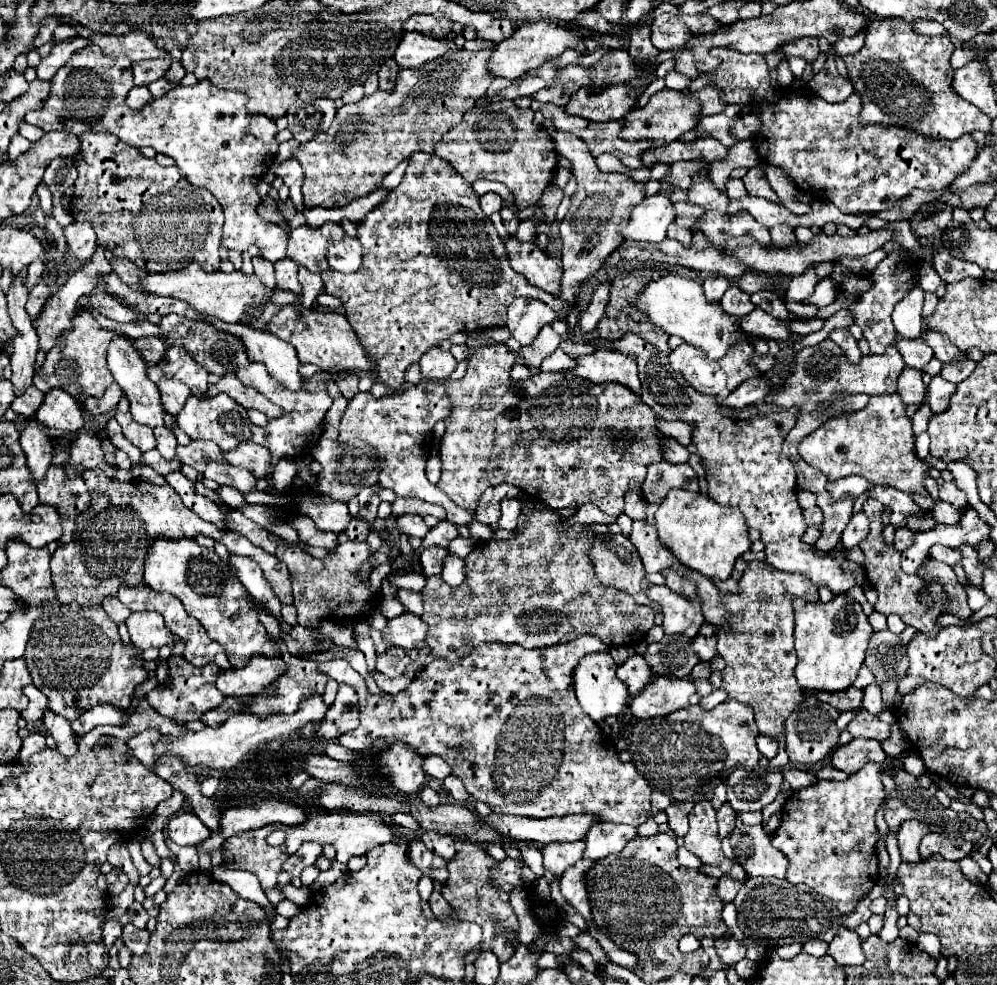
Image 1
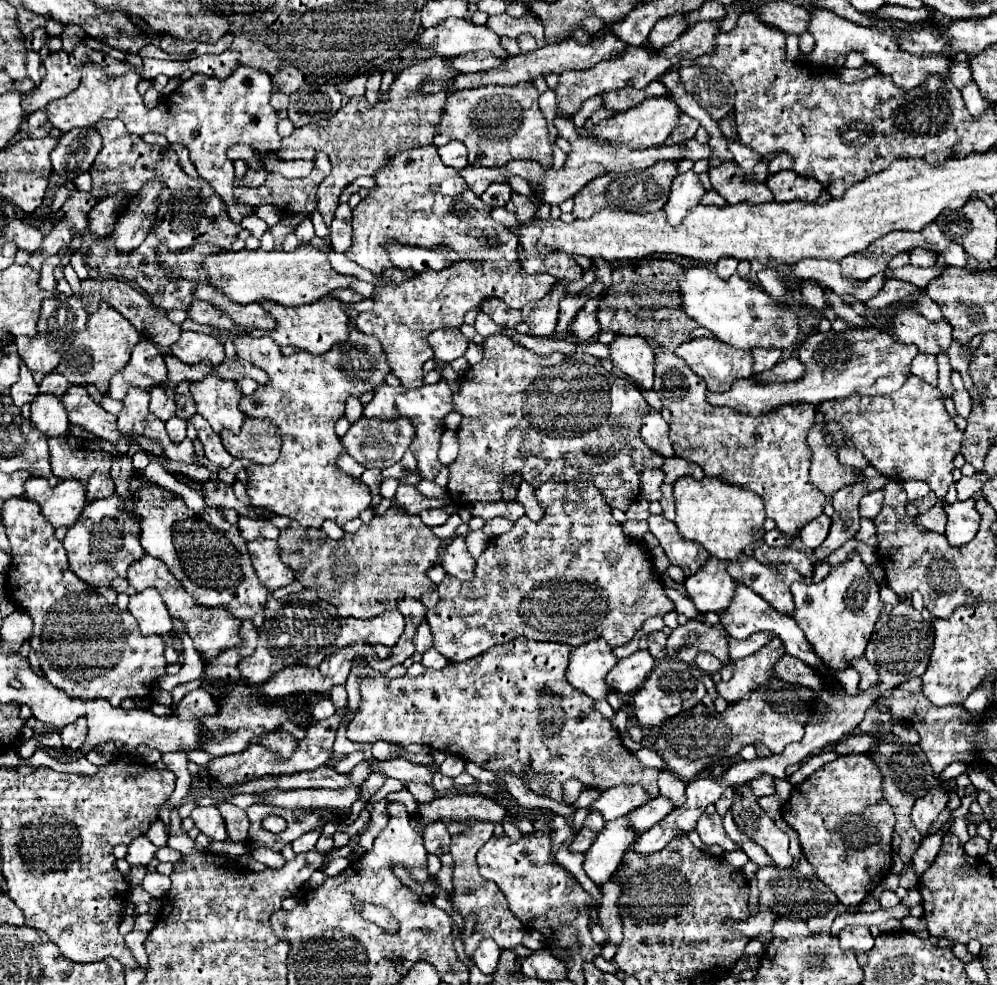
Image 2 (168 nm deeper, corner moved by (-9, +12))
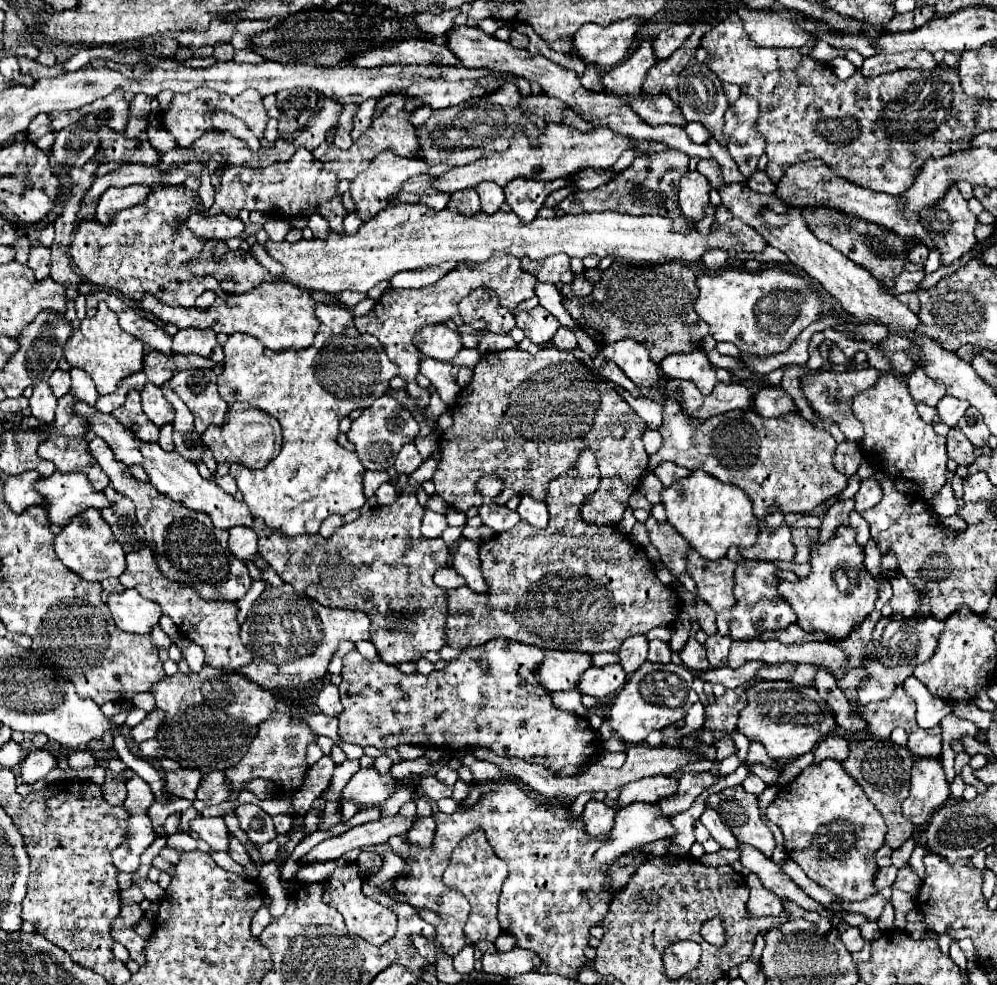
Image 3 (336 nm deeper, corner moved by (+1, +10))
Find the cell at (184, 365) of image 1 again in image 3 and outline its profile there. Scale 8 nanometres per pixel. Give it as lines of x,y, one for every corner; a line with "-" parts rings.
184,328
178,330
174,336
172,352
174,354
200,354
210,356
212,348
216,346
216,334
214,330
200,330
200,328

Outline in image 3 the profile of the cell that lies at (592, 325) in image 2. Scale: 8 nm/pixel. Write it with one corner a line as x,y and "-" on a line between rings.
560,326
560,328
556,330
556,334
554,334
552,342
554,342
558,348
562,348
562,350
570,352
572,348
576,348
576,346
578,346
578,340
576,340
576,330
566,328
566,326

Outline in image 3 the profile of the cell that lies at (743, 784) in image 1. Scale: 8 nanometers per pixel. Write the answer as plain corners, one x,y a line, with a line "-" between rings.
750,774
750,776
744,780
744,788
746,788
746,792
750,792
750,794
754,794
754,796
760,796
760,794
766,790
766,784
764,784
758,776

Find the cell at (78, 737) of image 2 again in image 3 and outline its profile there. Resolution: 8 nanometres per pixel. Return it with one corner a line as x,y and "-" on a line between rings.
34,750
22,762
22,780
24,784
34,784
56,766
56,756
52,750

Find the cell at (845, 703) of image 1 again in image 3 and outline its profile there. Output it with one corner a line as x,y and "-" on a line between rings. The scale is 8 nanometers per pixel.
746,662
738,668
730,668
730,666
722,666
722,668
714,668
714,670
708,670
708,672
702,672
698,674
702,680
708,680
712,684
720,682
724,684
726,688
738,688
738,686
744,686
746,682
754,680
758,670
762,666
768,666
766,662

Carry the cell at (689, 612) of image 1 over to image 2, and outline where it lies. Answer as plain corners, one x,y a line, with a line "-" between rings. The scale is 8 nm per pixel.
712,556
708,564
704,564
694,576
686,578
684,586
698,612
706,614
728,608
736,590
736,582
732,582
730,574
726,572
726,566
726,560
718,560

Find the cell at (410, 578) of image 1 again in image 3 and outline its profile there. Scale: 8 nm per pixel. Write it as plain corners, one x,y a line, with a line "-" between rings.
446,566
446,568
438,570
438,574
434,574
434,584
448,590
448,588
460,588
460,586
464,586
466,582
464,582
462,576
458,576
452,568

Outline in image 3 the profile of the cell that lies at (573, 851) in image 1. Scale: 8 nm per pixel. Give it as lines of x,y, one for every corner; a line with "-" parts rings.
590,800
586,804
584,812
582,812
586,834
588,836
604,836
604,834
608,834
610,826
614,824
614,814
616,814
616,810
610,804

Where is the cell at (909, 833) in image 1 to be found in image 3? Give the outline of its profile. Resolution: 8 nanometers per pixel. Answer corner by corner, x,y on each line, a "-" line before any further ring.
938,758
916,760
910,784
910,796
902,802
902,814
906,814
914,826
924,826
950,798
942,762
938,762

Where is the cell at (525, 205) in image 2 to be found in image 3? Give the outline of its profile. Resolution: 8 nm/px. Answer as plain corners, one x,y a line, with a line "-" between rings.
516,178
514,182
508,182
504,186
506,202
510,208
520,216
524,224
532,222
542,208
544,198
554,192
564,188
568,182
566,180
552,180
552,182
536,182
528,178

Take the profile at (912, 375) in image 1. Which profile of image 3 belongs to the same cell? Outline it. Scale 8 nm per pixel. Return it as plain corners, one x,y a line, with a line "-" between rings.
920,368
910,372
908,390
916,402
926,402
928,406
936,406
936,402
946,394
944,388
938,386
932,378
926,378
926,374

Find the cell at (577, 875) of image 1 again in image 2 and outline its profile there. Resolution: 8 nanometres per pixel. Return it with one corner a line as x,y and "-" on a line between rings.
620,816
604,826
592,848
586,852
584,860
584,870
596,886
604,884
604,880
608,880
618,870
624,852
630,844
634,844
636,836
638,834
626,816

